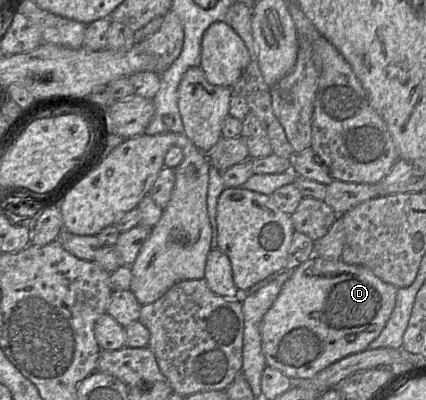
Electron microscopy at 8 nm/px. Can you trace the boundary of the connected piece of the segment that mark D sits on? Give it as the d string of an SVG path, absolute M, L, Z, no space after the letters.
M312 256L291 272L262 319L260 332L267 366L279 370L292 381L311 380L329 365L368 349L389 320L397 291L396 286L384 282L365 266Z

